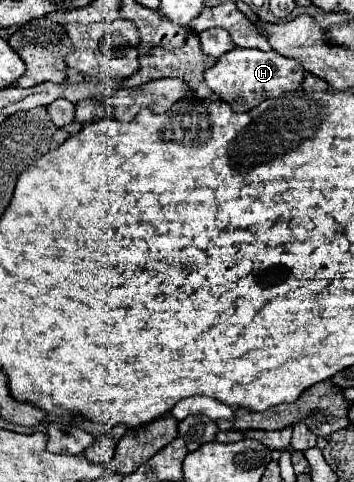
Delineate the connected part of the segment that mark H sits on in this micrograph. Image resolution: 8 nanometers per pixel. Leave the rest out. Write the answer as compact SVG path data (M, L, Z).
M233 48L225 56L217 58L215 66L205 70L205 84L225 100L235 112L245 112L267 98L281 96L283 92L297 90L305 78L305 70L299 60L285 58L277 52L263 52L253 48Z

